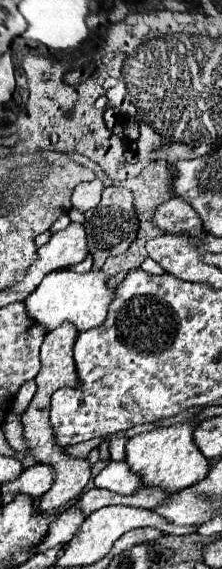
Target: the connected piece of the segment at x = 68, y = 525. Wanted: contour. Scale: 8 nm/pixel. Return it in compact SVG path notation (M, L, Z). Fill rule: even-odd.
M68 507L66 511L62 511L52 523L50 523L50 529L46 531L46 537L34 545L34 549L30 549L30 553L42 553L54 545L60 545L60 543L68 543L74 533L78 533L82 521L86 519L86 515L76 507Z

